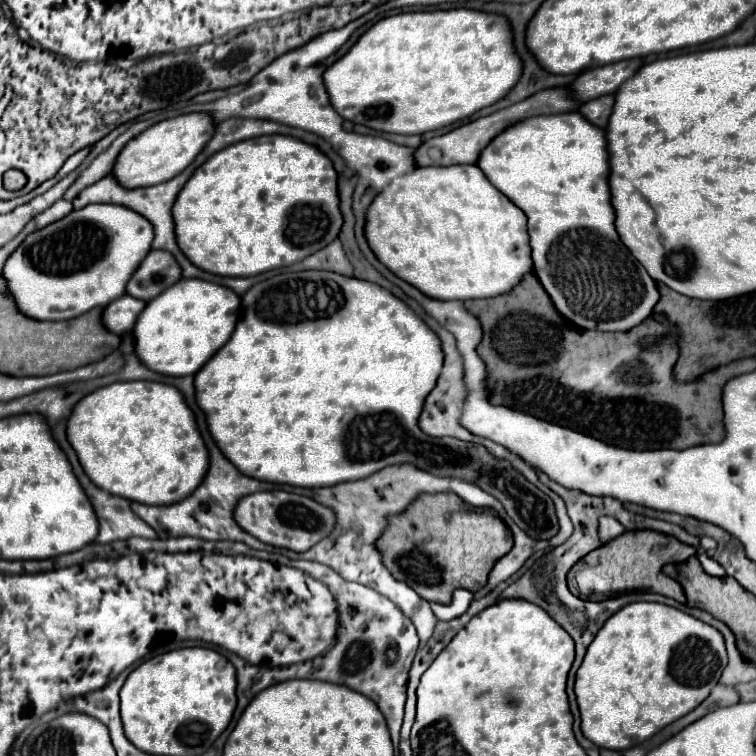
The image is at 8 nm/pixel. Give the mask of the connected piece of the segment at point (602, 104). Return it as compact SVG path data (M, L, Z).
M608 94L608 96L600 96L596 100L590 100L586 104L582 104L578 108L578 112L588 120L592 122L594 126L598 128L606 128L608 124L608 116L612 112L612 106L614 106L614 96Z

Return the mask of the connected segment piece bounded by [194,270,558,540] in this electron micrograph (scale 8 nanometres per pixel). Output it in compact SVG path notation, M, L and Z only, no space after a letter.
M306 270L306 272L286 272L272 276L268 280L262 280L254 284L244 296L242 296L242 318L236 322L236 328L230 336L230 340L194 374L194 388L196 388L196 402L208 416L208 430L212 438L216 440L218 448L224 452L232 464L244 472L246 476L252 476L262 482L272 482L272 484L290 484L290 486L302 486L302 488L320 488L320 486L334 486L340 482L348 480L360 480L364 476L370 476L378 468L386 468L392 464L418 464L418 468L424 468L436 476L460 476L464 480L472 480L480 484L486 492L492 492L496 496L508 516L534 540L550 540L558 532L558 518L554 512L552 500L538 490L534 484L524 480L514 468L510 468L508 462L496 460L488 454L484 446L470 444L470 442L460 442L460 446L454 444L442 444L446 440L436 440L420 432L418 428L418 416L422 412L424 400L428 392L436 386L436 376L440 374L440 364L442 364L444 354L440 352L440 342L436 340L436 334L428 330L428 326L396 296L392 296L388 290L380 288L378 284L358 280L358 278L348 278L336 272L318 272L318 270Z

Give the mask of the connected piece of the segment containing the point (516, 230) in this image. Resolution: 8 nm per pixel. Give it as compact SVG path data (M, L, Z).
M464 164L464 166L430 166L430 168L416 168L396 180L392 180L388 186L380 190L380 194L374 198L374 202L366 210L366 224L364 224L364 236L374 252L374 256L400 280L412 284L418 288L422 294L438 298L438 300L474 300L474 298L488 298L488 296L500 296L500 292L508 292L520 276L532 270L532 256L528 248L528 228L526 228L526 216L516 208L502 192L496 192L484 174L480 174L474 164Z

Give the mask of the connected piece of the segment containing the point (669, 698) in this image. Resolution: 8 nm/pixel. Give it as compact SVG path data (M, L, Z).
M634 602L624 606L608 624L600 628L596 640L588 646L582 666L576 674L576 700L582 718L584 736L600 748L626 750L630 744L654 736L664 726L692 712L710 690L718 684L722 670L728 664L722 634L700 622L698 618L656 602Z

